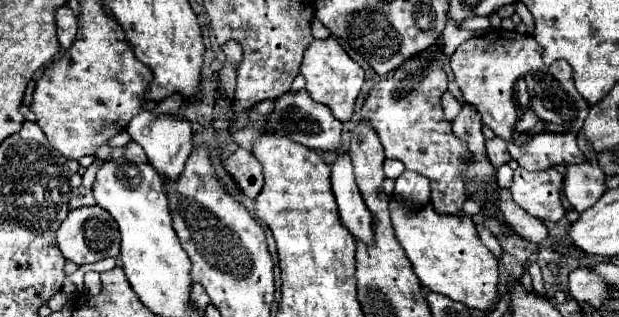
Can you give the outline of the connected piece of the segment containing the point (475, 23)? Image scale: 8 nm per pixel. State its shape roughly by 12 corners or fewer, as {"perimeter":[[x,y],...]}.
{"perimeter":[[470,16],[460,30],[488,30],[486,16]]}

